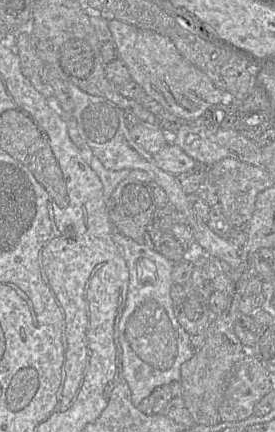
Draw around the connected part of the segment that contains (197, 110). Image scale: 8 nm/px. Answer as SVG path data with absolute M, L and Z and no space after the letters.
M119 20L109 21L109 29L117 56L129 70L131 79L171 114L186 122L198 122L209 107L233 102L230 94L214 86L204 72L180 54L169 38Z

